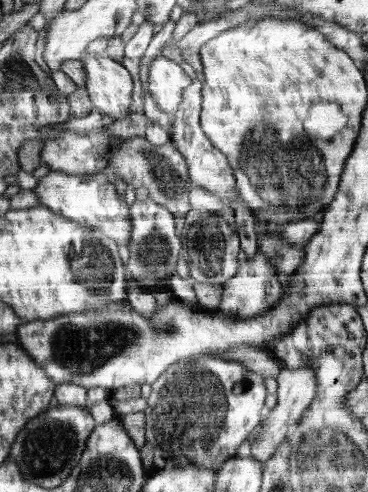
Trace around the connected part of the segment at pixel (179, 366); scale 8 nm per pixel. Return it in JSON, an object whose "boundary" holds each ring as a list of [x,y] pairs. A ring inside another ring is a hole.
{"boundary":[[[211,355],[199,356],[191,361],[178,362],[169,367],[153,384],[151,396],[147,399],[149,407],[146,415],[147,443],[159,447],[162,456],[169,466],[185,467],[185,465],[201,465],[207,469],[218,470],[222,462],[237,456],[237,450],[252,436],[262,424],[267,394],[263,375],[239,362],[224,361]],[[244,383],[240,395],[233,394],[233,385]]]}

